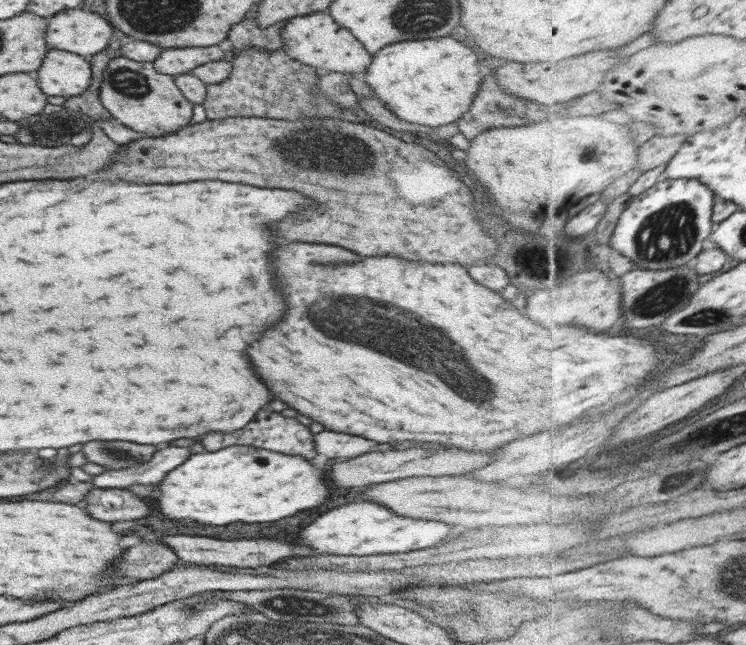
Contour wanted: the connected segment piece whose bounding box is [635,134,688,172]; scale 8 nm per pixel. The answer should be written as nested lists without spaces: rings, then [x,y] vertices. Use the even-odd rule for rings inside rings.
[[[675,134],[668,138],[661,135],[651,137],[639,147],[639,164],[635,169],[647,172],[657,168],[659,164],[668,163],[687,140],[688,137],[683,134]]]

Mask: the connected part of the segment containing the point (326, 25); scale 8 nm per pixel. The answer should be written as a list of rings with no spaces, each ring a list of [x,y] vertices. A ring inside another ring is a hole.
[[[325,11],[314,12],[307,15],[295,15],[287,20],[287,23],[281,27],[281,40],[283,44],[280,50],[283,50],[291,58],[297,60],[305,66],[311,66],[322,73],[362,73],[366,66],[371,63],[373,54],[367,52],[359,40],[347,30],[335,24],[331,14]]]

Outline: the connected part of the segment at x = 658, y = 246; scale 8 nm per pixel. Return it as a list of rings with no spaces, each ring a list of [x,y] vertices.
[[[667,179],[636,195],[612,232],[609,246],[629,256],[643,270],[667,270],[698,257],[714,223],[714,192],[695,179]]]

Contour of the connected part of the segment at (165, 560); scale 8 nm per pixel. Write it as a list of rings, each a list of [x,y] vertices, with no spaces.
[[[141,540],[137,546],[131,546],[125,550],[125,562],[123,556],[115,562],[117,572],[123,572],[123,576],[145,580],[155,578],[169,570],[175,564],[177,556],[173,550],[165,544],[159,544],[155,540]]]

